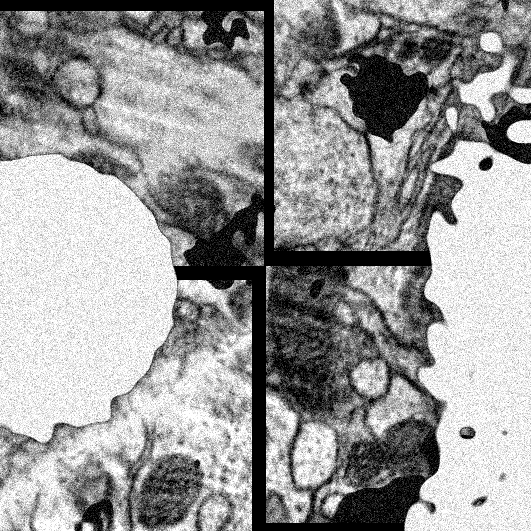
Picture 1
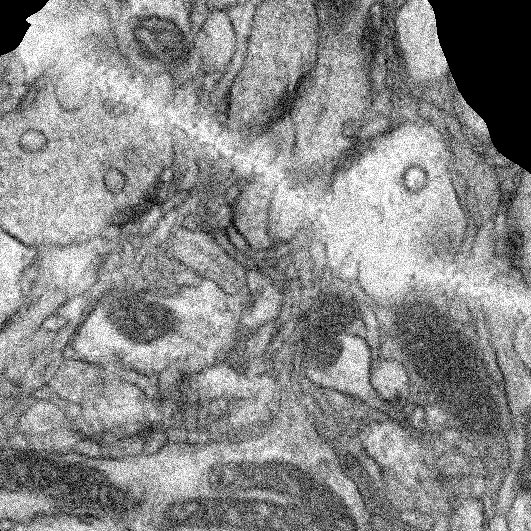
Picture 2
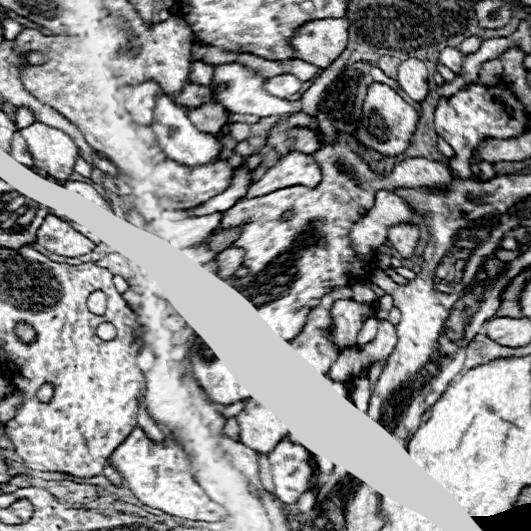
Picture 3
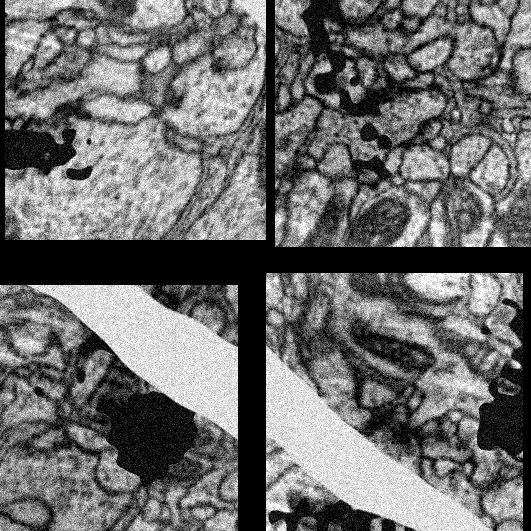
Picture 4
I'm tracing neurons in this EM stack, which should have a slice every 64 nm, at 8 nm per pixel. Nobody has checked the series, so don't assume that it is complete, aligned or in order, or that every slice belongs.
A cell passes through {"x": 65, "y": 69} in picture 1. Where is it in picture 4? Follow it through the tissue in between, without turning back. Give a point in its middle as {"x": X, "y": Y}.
{"x": 485, "y": 287}

